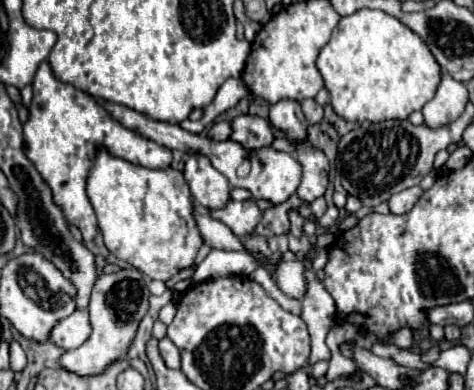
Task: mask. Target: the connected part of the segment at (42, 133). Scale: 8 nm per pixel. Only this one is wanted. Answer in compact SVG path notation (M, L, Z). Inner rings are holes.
M46 61L36 71L36 77L32 81L32 91L34 97L30 103L30 117L24 123L26 157L36 165L44 181L50 185L54 201L64 209L66 219L80 229L84 243L88 243L94 239L98 231L96 213L84 189L86 177L92 167L94 147L104 145L112 151L112 155L148 169L170 167L172 151L122 127L98 105L98 101L94 101L94 97L68 83L58 81Z

